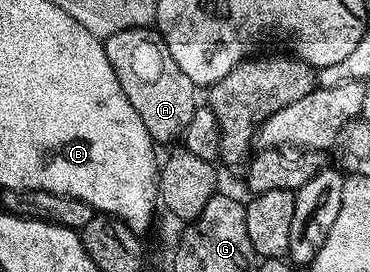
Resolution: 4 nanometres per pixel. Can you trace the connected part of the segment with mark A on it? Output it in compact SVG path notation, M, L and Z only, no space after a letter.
M152 27L122 29L122 33L114 33L103 40L103 45L118 77L118 85L122 85L122 93L130 97L130 105L134 105L138 117L142 117L142 125L146 125L146 133L150 133L153 143L163 145L175 139L177 142L186 125L190 125L190 117L194 117L198 88L186 73L182 73L178 61L170 57L170 49L159 31Z

